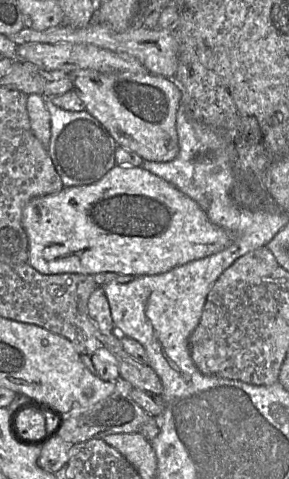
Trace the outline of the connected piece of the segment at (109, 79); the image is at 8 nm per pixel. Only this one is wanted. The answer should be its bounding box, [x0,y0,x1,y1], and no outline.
[71,69,182,162]

